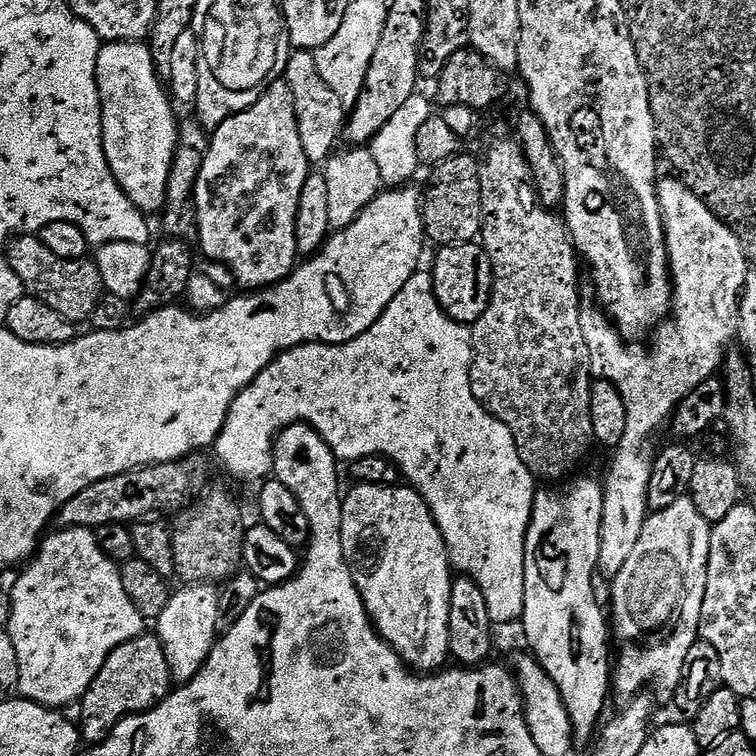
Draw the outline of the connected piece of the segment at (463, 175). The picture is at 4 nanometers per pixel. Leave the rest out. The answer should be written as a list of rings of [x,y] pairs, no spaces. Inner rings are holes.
[[[467,154],[446,158],[446,162],[431,169],[428,189],[422,192],[424,235],[440,248],[473,243],[480,235],[482,214],[481,161]]]

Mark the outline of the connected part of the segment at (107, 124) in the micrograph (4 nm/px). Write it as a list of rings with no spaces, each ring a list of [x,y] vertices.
[[[113,40],[101,43],[96,67],[96,81],[102,106],[102,142],[106,162],[118,186],[124,191],[126,198],[134,202],[139,212],[159,213],[164,206],[166,182],[170,178],[170,166],[176,149],[178,116],[172,113],[173,101],[156,73],[151,47],[138,40]]]

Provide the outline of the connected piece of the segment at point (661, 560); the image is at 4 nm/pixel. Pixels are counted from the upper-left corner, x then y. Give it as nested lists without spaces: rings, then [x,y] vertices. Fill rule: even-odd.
[[[685,498],[674,502],[674,506],[661,512],[652,512],[647,522],[642,526],[642,534],[638,537],[638,542],[634,546],[630,558],[622,565],[622,570],[618,570],[616,576],[611,577],[612,584],[612,612],[610,608],[610,632],[614,637],[614,667],[610,672],[610,684],[621,696],[621,701],[627,702],[641,695],[648,687],[657,697],[671,701],[678,690],[678,682],[682,678],[682,666],[686,666],[686,654],[690,654],[690,646],[694,646],[700,635],[700,619],[702,618],[702,598],[706,598],[706,574],[708,573],[708,559],[710,558],[710,534],[712,525],[694,506],[691,498]]]

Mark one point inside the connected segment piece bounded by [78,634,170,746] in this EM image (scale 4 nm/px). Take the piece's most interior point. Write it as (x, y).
(135, 678)

